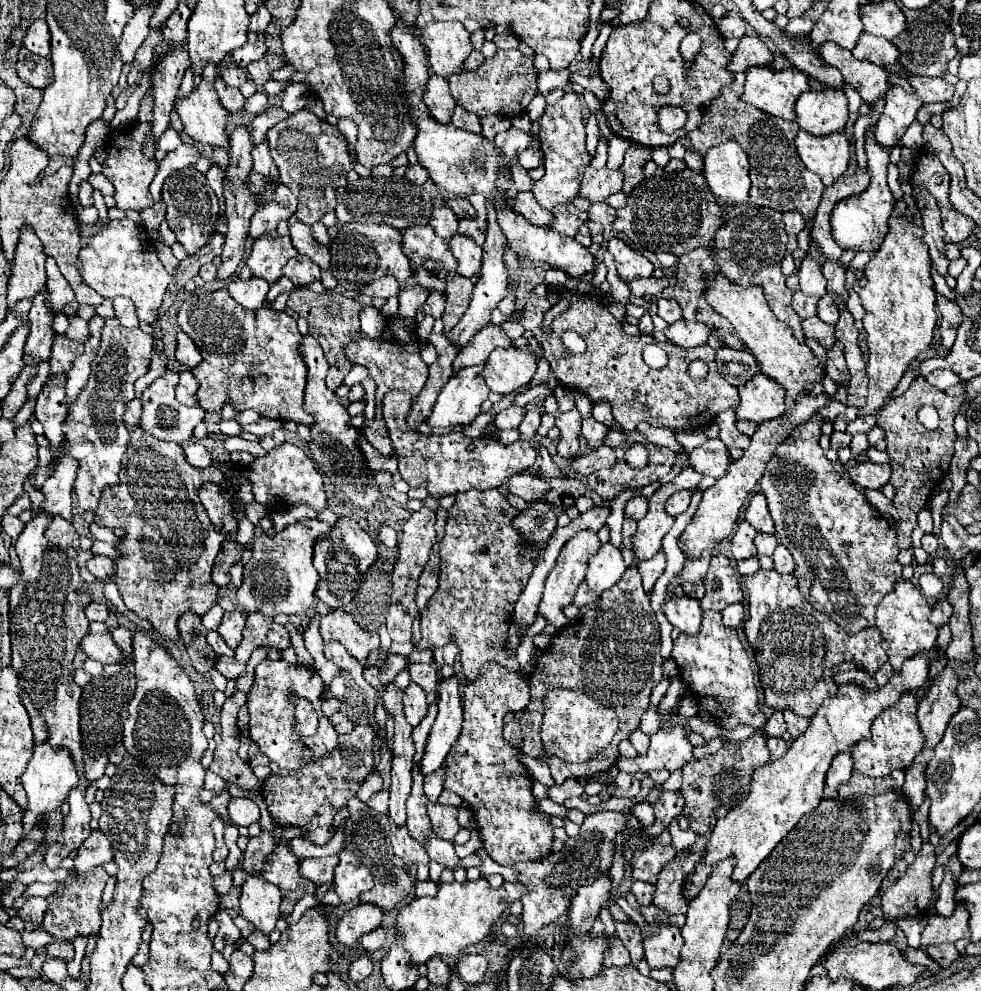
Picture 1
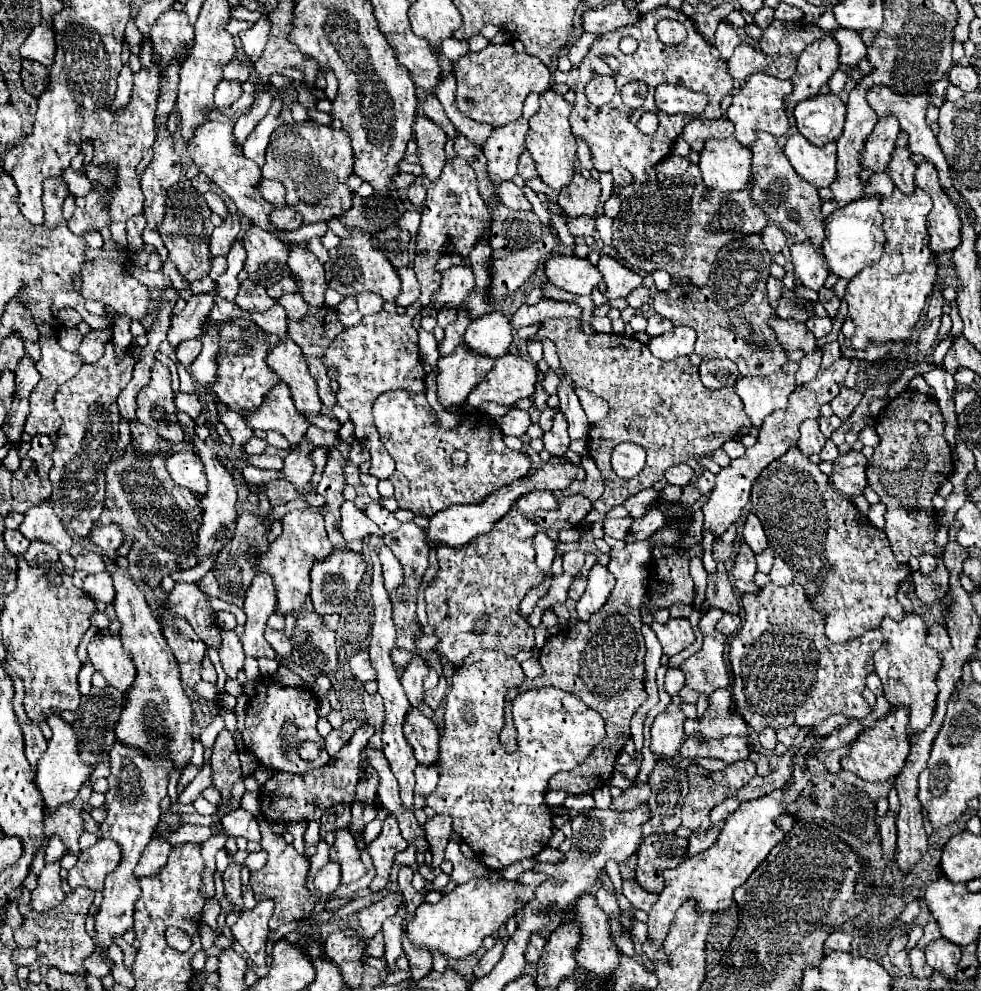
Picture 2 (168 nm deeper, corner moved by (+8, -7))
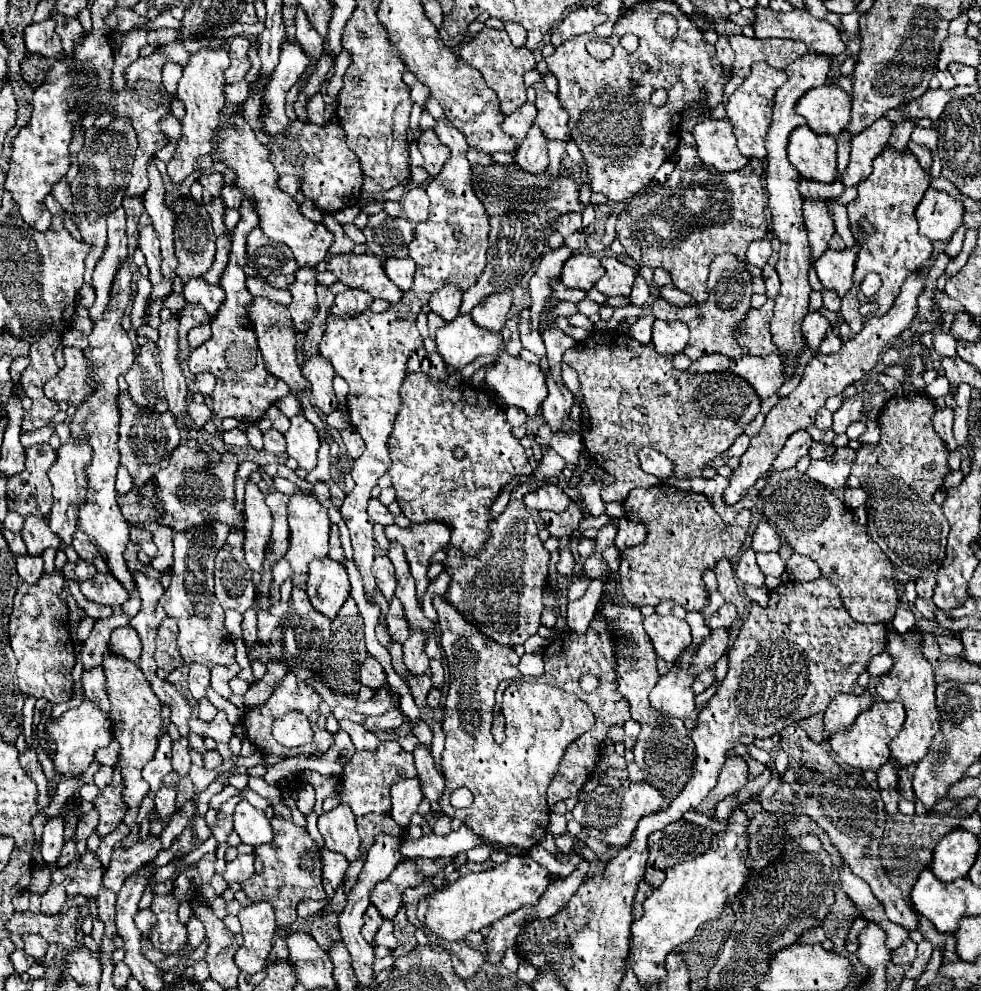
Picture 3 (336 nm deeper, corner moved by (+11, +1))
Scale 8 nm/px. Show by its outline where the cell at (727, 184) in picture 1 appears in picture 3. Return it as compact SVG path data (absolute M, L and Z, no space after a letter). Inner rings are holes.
M727 118L723 120L703 120L693 126L693 138L697 142L697 152L703 164L715 168L717 172L741 170L749 158L745 158L737 148L737 138L731 132Z

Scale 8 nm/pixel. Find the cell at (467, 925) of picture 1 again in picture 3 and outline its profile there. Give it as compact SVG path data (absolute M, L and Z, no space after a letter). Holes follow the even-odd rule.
M511 856L507 862L497 864L491 870L465 874L457 882L423 896L419 900L417 918L443 938L463 942L469 932L479 932L481 928L491 926L495 920L523 904L535 904L549 886L549 878L547 868L533 862L529 856Z

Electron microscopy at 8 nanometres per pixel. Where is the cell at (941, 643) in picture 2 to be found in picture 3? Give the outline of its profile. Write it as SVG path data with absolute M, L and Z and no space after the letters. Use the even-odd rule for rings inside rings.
M941 634L941 636L937 636L937 644L939 644L941 652L947 656L963 656L963 644L955 636L949 636L949 634L943 636Z

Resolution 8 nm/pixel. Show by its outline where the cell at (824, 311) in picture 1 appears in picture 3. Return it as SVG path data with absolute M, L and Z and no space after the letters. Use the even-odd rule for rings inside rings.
M809 312L801 324L801 330L803 330L803 336L805 336L805 342L807 346L817 352L819 348L819 342L823 340L825 332L831 328L829 320L825 316L821 316L819 312Z

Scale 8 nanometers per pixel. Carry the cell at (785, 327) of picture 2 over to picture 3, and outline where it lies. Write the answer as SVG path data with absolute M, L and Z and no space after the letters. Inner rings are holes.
M767 300L767 304L759 310L749 310L747 320L741 324L743 336L737 338L745 354L769 356L769 352L775 352L775 344L771 340L771 330L769 330L771 316L773 316L771 300Z

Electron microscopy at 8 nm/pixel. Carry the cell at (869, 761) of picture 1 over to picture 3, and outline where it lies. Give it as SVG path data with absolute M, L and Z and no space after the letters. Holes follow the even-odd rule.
M875 700L873 706L865 712L861 712L855 720L855 724L847 732L837 732L829 738L829 744L833 752L845 762L861 770L873 770L881 768L885 762L891 760L891 748L889 742L899 734L901 726L905 722L905 710L901 702L885 702L885 700Z

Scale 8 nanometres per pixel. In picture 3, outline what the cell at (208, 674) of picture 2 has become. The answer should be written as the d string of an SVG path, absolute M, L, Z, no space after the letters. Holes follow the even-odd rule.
M191 664L189 666L189 676L187 676L187 684L189 690L193 694L195 700L205 696L205 688L209 686L209 668L203 668L203 664Z

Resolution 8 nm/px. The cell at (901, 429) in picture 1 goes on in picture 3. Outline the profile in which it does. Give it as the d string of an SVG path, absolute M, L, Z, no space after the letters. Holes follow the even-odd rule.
M927 394L891 396L879 412L879 444L863 444L853 464L853 474L869 494L869 534L895 568L907 576L905 580L919 580L937 572L945 558L949 524L941 506L933 502L933 494L941 488L943 476L949 472L949 450L931 424L935 412L937 408Z

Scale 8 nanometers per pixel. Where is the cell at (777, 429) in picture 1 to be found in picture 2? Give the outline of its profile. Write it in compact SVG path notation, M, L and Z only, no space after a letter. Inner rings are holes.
M838 358L830 368L820 368L816 378L808 384L798 386L790 398L788 398L788 408L784 410L776 410L770 416L764 418L760 432L758 432L758 442L752 448L746 448L746 454L738 460L732 460L732 464L728 468L722 468L722 472L716 476L716 486L712 490L712 496L708 500L708 504L704 504L702 512L704 512L704 528L710 528L712 532L718 532L718 528L724 528L724 532L740 518L742 508L746 506L748 498L750 498L750 490L754 480L760 476L760 472L772 462L778 460L782 454L788 452L790 446L796 444L798 440L798 426L804 420L810 418L818 418L820 416L820 406L826 402L832 402L838 392L840 392L840 384L846 378L850 362L846 358Z

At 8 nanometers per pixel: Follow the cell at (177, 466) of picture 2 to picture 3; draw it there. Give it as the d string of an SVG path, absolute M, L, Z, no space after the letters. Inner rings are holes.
M183 440L179 448L171 454L169 466L159 470L157 480L157 498L159 506L165 510L161 524L171 526L173 530L187 530L199 524L207 522L225 522L227 526L243 526L241 514L233 508L233 480L235 480L235 470L237 470L237 456L225 452L221 456L219 464L209 464L207 456L197 448L195 440Z

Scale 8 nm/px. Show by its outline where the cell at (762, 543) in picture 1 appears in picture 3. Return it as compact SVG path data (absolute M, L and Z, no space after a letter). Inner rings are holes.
M767 552L767 554L757 554L757 564L763 570L763 574L773 574L773 576L781 576L785 572L785 560L775 552Z

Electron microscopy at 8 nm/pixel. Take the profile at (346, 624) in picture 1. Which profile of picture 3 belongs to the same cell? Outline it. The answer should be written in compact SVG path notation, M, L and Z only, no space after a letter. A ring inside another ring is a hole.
M367 656L361 664L359 664L359 676L361 676L361 682L371 686L373 690L381 688L385 682L387 682L387 676L381 668L381 664L373 658L373 656Z

